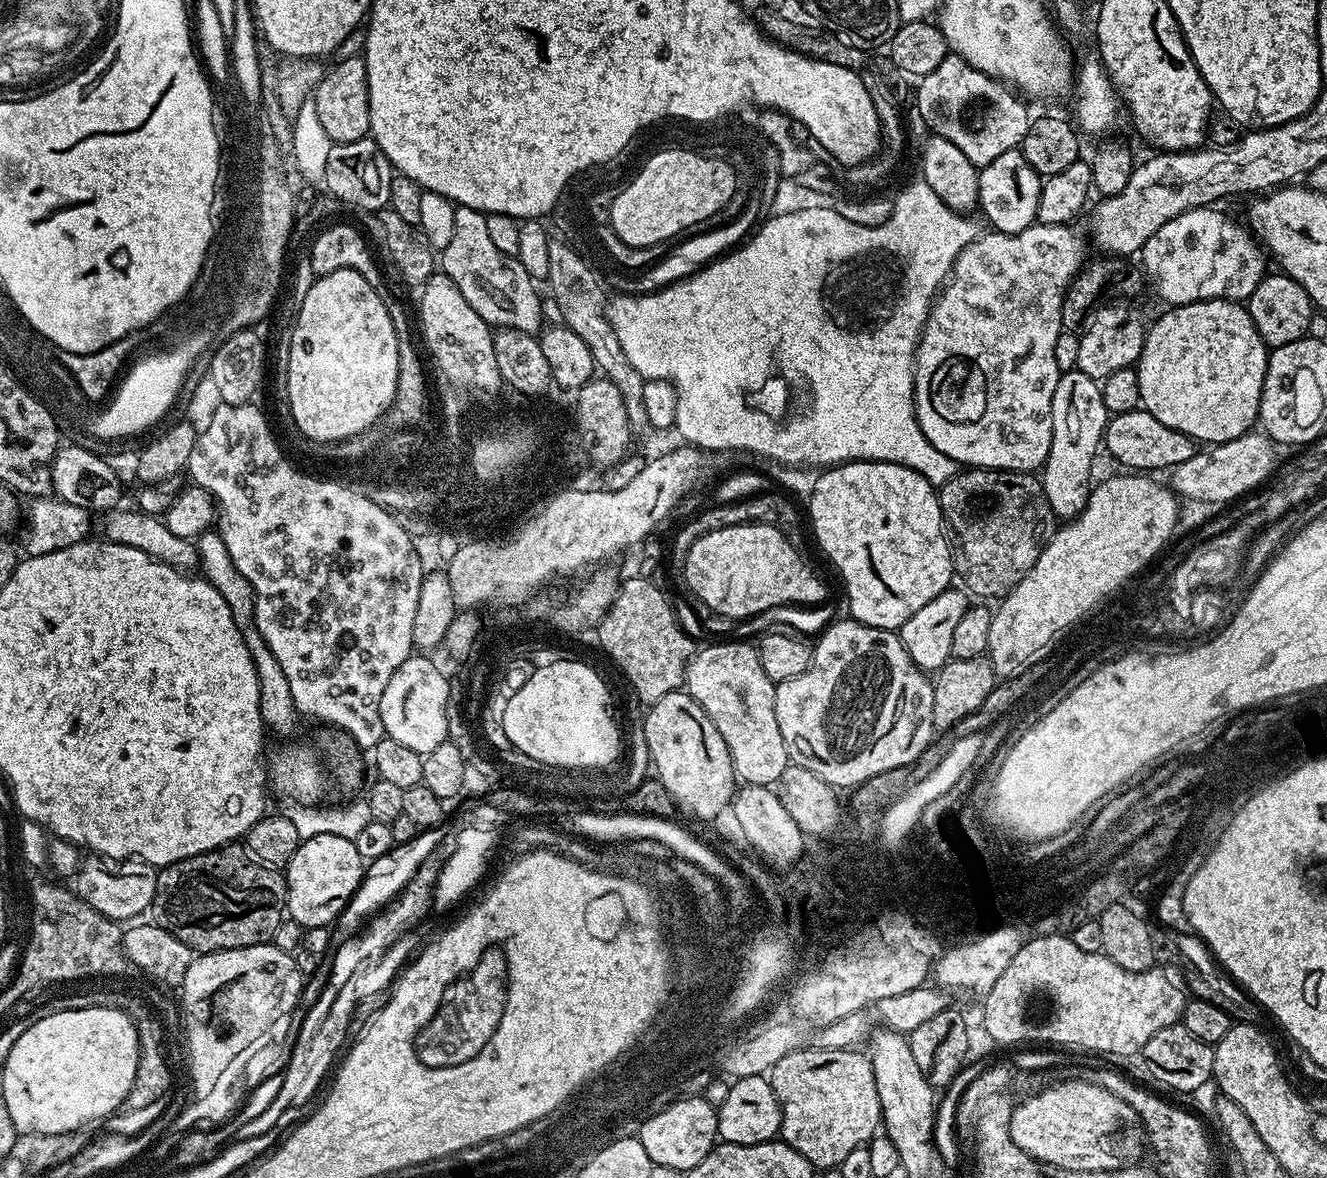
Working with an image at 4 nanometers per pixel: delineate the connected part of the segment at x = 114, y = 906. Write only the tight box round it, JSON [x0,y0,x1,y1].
[74,854,157,922]

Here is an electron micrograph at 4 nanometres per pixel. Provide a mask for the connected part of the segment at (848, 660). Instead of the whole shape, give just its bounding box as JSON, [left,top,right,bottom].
[774,618,934,790]

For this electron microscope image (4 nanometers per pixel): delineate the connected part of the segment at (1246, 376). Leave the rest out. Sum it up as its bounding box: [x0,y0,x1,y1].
[1135,300,1270,446]

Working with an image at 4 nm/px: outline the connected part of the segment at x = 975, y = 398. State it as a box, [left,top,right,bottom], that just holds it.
[914,224,1084,473]

